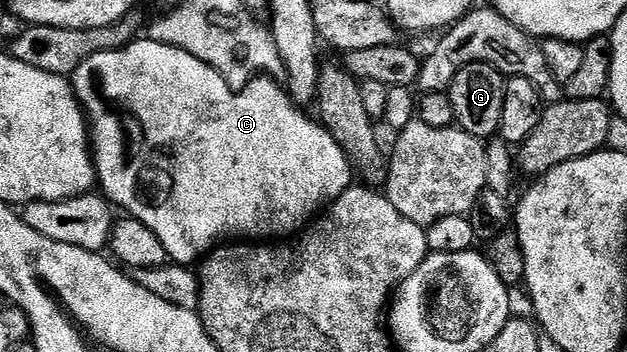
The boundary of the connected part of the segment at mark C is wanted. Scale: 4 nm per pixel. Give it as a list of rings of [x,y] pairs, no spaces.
[[[147,36],[138,37],[122,50],[108,50],[92,54],[71,75],[73,94],[85,111],[89,133],[91,135],[91,153],[95,182],[100,193],[114,207],[122,206],[124,213],[130,218],[139,220],[159,236],[163,248],[167,248],[170,259],[186,268],[192,267],[202,256],[208,255],[218,244],[230,239],[237,240],[285,240],[298,232],[304,231],[315,215],[330,202],[334,202],[344,190],[350,189],[355,182],[355,171],[349,165],[349,157],[335,144],[335,140],[325,131],[320,121],[300,114],[298,107],[284,89],[281,90],[276,81],[268,76],[253,77],[244,89],[233,89],[225,82],[224,77],[215,68],[203,60],[188,54],[177,47],[156,43]]]

